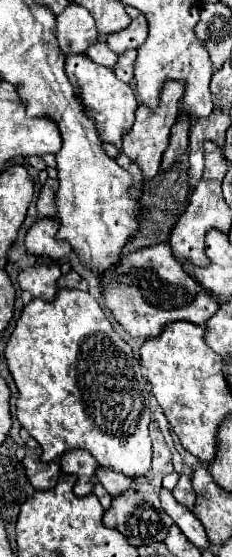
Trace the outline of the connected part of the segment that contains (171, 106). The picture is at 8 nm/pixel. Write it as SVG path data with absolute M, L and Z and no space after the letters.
M178 81L164 83L162 93L160 93L160 105L158 105L158 109L150 111L146 105L140 105L136 109L136 121L134 121L132 129L126 133L126 137L122 141L122 153L126 157L130 157L142 169L144 179L152 179L160 171L162 153L168 147L168 139L170 139L170 127L178 119L178 101L182 97L182 91L184 91L184 85L178 83Z

